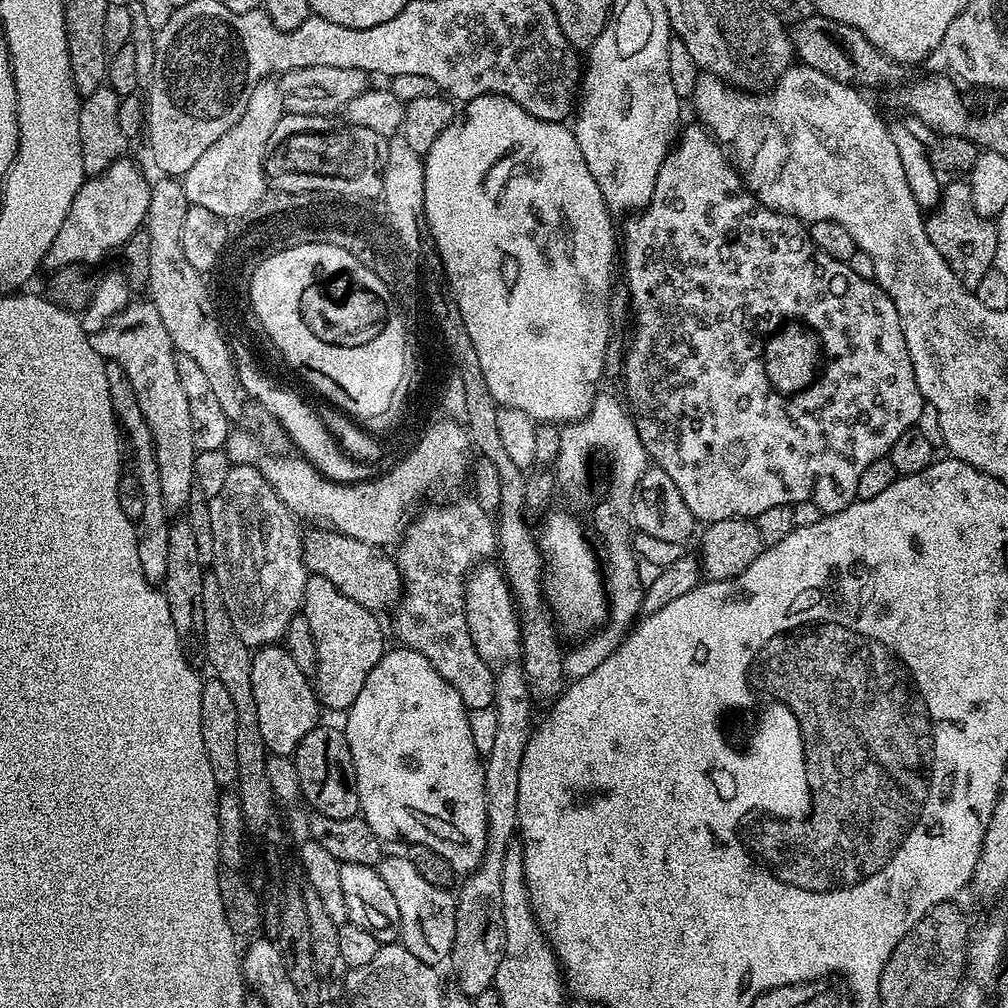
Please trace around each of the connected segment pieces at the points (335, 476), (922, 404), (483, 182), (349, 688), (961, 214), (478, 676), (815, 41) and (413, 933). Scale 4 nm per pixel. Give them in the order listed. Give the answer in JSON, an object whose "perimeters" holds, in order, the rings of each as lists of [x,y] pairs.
{"perimeters":[[[[241,353],[240,357],[244,360],[240,366],[240,384],[245,393],[251,399],[253,396],[284,427],[285,434],[292,439],[292,444],[296,447],[293,449],[299,455],[312,463],[323,476],[331,480],[338,480],[341,484],[354,484],[361,480],[367,480],[373,475],[373,465],[356,461],[340,448],[339,443],[331,436],[330,430],[323,425],[318,412],[308,412],[307,408],[304,408],[304,405],[300,404],[295,396],[288,395],[288,392],[277,391],[277,388],[268,388],[268,384],[264,384],[264,380],[259,380],[260,376],[256,376],[256,372],[252,373],[251,365],[245,362],[248,353]]],[[[692,122],[688,129],[685,127],[679,133],[678,139],[669,147],[668,156],[662,162],[658,170],[658,178],[654,182],[654,194],[650,194],[650,202],[645,208],[639,209],[635,214],[629,215],[622,228],[622,264],[624,260],[624,280],[628,283],[628,296],[632,299],[632,316],[636,319],[636,325],[632,328],[632,341],[628,344],[628,353],[624,356],[624,394],[626,408],[631,415],[632,422],[637,428],[638,438],[648,455],[649,461],[655,467],[666,470],[674,486],[678,486],[678,494],[690,506],[690,514],[701,525],[707,526],[714,522],[723,520],[738,520],[741,518],[755,518],[762,514],[762,510],[770,510],[770,506],[797,506],[796,504],[812,503],[814,507],[821,508],[821,513],[840,512],[846,506],[850,506],[856,499],[858,490],[858,474],[870,466],[870,462],[882,460],[887,457],[888,452],[898,442],[901,434],[906,430],[917,427],[921,422],[920,415],[926,412],[926,401],[918,390],[918,382],[914,378],[914,366],[910,362],[910,350],[906,350],[906,338],[902,334],[902,322],[898,318],[898,310],[894,310],[894,302],[890,302],[888,295],[880,288],[875,280],[858,278],[854,270],[843,260],[830,258],[830,254],[822,254],[818,246],[810,238],[805,221],[791,216],[785,212],[776,212],[773,208],[767,208],[765,204],[756,201],[755,196],[747,191],[744,186],[744,177],[736,171],[735,163],[730,159],[727,152],[717,144],[711,132],[699,122]]],[[[479,96],[467,101],[463,108],[462,118],[452,120],[450,126],[446,126],[446,130],[442,130],[442,134],[438,134],[434,146],[430,146],[430,150],[423,156],[425,170],[423,223],[426,225],[426,232],[430,237],[431,243],[432,240],[436,243],[436,252],[440,255],[441,266],[444,267],[442,276],[446,281],[447,291],[458,306],[458,310],[462,310],[462,322],[466,322],[466,334],[470,334],[470,342],[474,342],[474,351],[478,354],[478,363],[482,365],[482,375],[486,378],[486,386],[490,386],[490,394],[494,394],[497,405],[513,408],[514,410],[522,410],[526,414],[530,414],[530,418],[534,421],[557,426],[581,420],[590,410],[592,400],[598,391],[596,383],[599,382],[600,375],[604,372],[604,359],[608,356],[608,339],[612,336],[612,316],[608,313],[608,295],[612,292],[612,263],[615,260],[617,263],[618,260],[618,232],[617,229],[616,232],[612,229],[613,213],[608,211],[606,202],[602,198],[602,190],[598,190],[598,182],[594,182],[594,174],[590,174],[590,166],[586,166],[586,158],[582,158],[582,150],[576,141],[576,133],[567,123],[534,118],[526,110],[522,110],[522,106],[518,106],[518,102],[514,102],[505,96]]],[[[309,575],[306,582],[302,614],[306,622],[310,622],[310,634],[316,643],[314,687],[317,697],[325,709],[347,710],[354,698],[358,698],[366,678],[370,678],[370,670],[384,657],[386,645],[381,617],[366,606],[358,606],[354,598],[346,598],[334,582],[313,575]]],[[[956,178],[943,185],[940,200],[936,207],[927,213],[924,229],[934,242],[934,250],[946,258],[950,270],[968,288],[975,290],[986,270],[990,270],[996,263],[998,250],[998,230],[989,217],[978,214],[971,198],[971,186],[964,178]]],[[[475,498],[469,500],[460,500],[457,504],[444,504],[441,508],[432,508],[429,512],[424,512],[420,517],[413,519],[407,525],[406,531],[399,541],[398,547],[394,552],[394,559],[398,570],[400,571],[400,582],[402,585],[402,595],[394,609],[396,621],[393,622],[392,628],[396,631],[396,636],[401,645],[405,648],[413,648],[418,654],[422,654],[422,658],[426,658],[430,662],[430,666],[434,666],[434,670],[438,670],[438,674],[442,674],[442,678],[446,678],[446,682],[450,682],[450,686],[454,686],[454,690],[458,690],[458,694],[462,698],[462,702],[470,710],[482,710],[483,708],[493,707],[492,699],[494,698],[494,678],[492,671],[486,666],[486,662],[482,662],[482,658],[478,658],[478,650],[474,650],[474,642],[470,638],[470,630],[466,626],[466,614],[464,613],[464,582],[468,579],[468,573],[472,571],[477,562],[487,561],[489,558],[495,557],[498,552],[496,543],[496,526],[489,509],[480,505],[480,501]]],[[[819,14],[811,15],[790,28],[792,50],[799,63],[822,70],[826,78],[834,78],[834,82],[849,84],[857,90],[869,90],[879,84],[899,85],[905,79],[905,65],[882,54],[882,50],[875,48],[862,30],[854,30],[854,26],[846,26]]],[[[407,854],[400,856],[385,855],[378,865],[382,882],[386,882],[394,903],[398,906],[400,919],[399,943],[403,944],[414,958],[433,966],[447,961],[452,955],[454,946],[454,926],[456,925],[456,897],[447,888],[433,886],[426,882],[414,862],[410,862]]]]}

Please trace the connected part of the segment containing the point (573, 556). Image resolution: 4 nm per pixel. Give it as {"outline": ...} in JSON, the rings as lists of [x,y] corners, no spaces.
{"outline":[[[551,512],[544,516],[549,515],[544,520],[544,529],[538,532],[538,545],[546,569],[543,581],[547,603],[557,625],[565,633],[592,632],[603,620],[605,623],[609,619],[608,593],[597,549],[596,552],[592,549],[591,542],[584,537],[583,526],[570,513]]]}

